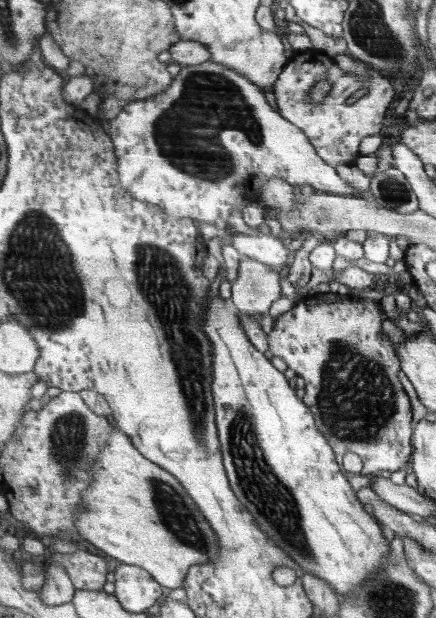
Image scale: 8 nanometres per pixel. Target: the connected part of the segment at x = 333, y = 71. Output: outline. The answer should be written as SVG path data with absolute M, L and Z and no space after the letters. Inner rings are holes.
M315 51L295 53L276 81L273 93L279 112L288 121L293 122L305 132L305 135L309 137L312 144L316 147L317 153L333 167L339 167L345 164L353 165L355 163L356 159L361 155L360 147L365 137L381 133L383 121L387 117L387 111L389 111L389 107L391 107L391 103L395 101L395 95L397 95L391 79L381 75L379 70L371 68L371 71L368 73L368 78L363 79L359 74L345 71L333 57ZM325 78L332 81L333 89L323 103L315 103L312 98L313 86L319 80L324 80ZM362 88L364 88L366 94L359 101L355 102L354 105L348 105L350 97Z

